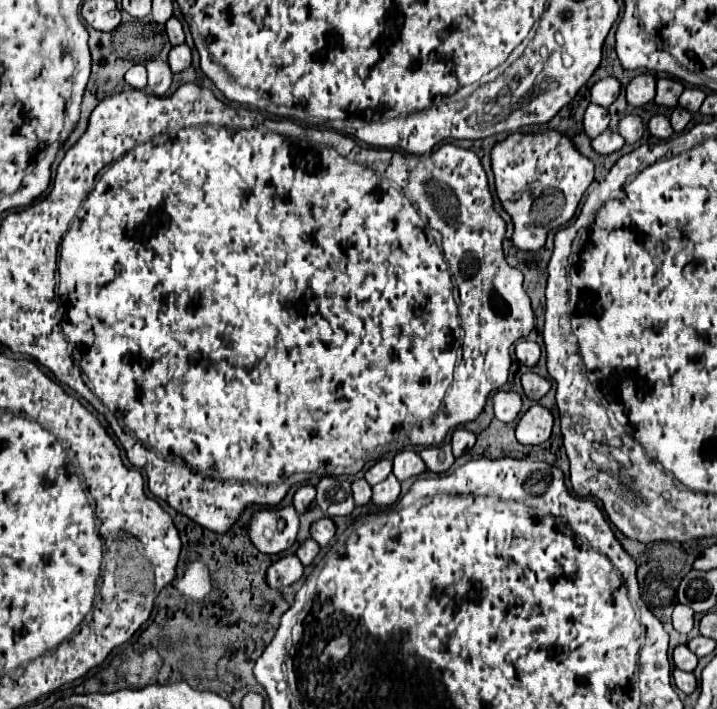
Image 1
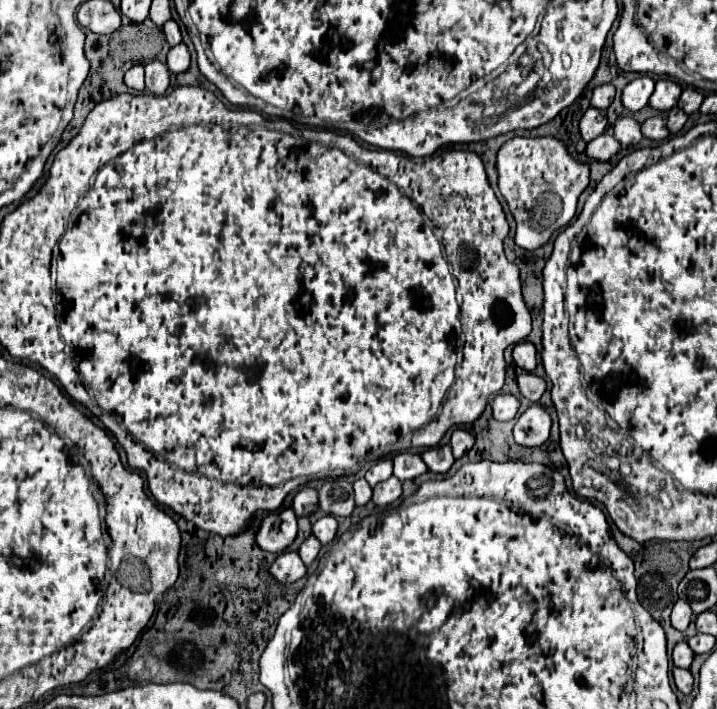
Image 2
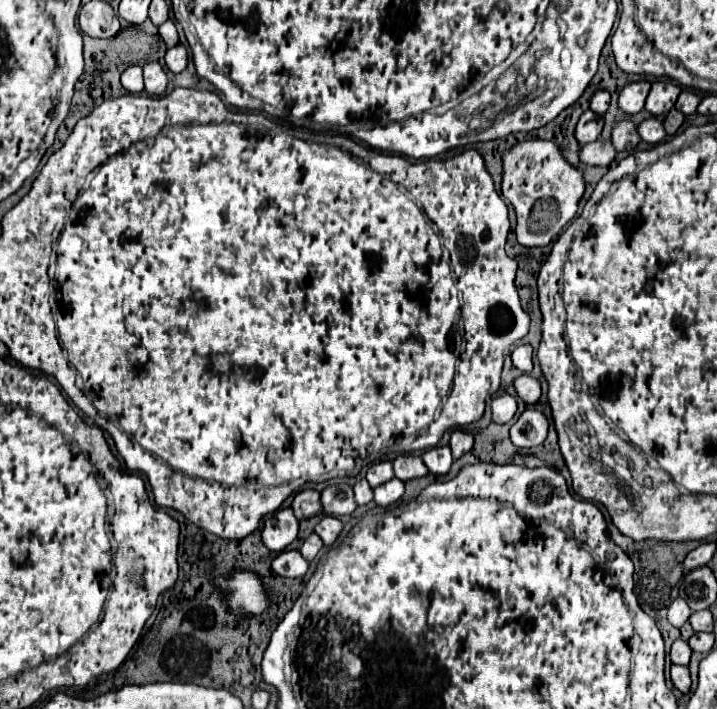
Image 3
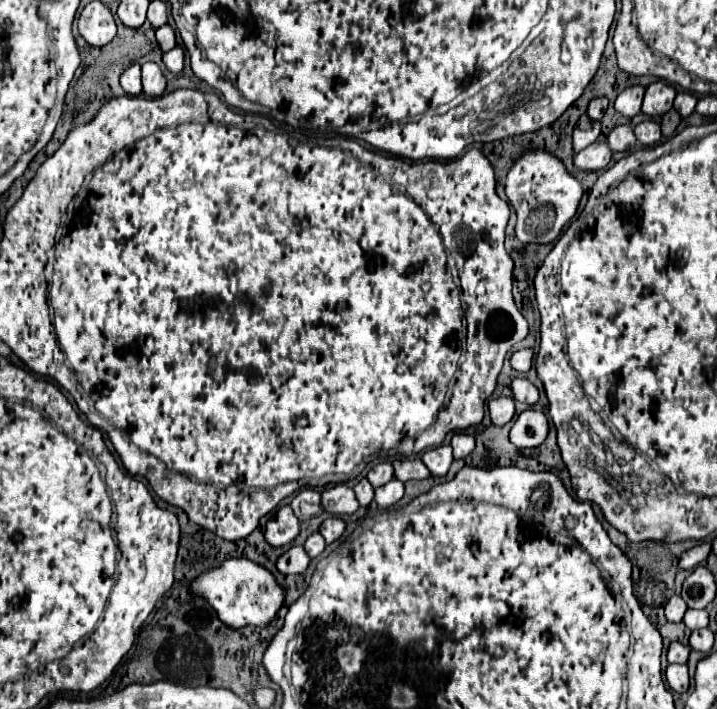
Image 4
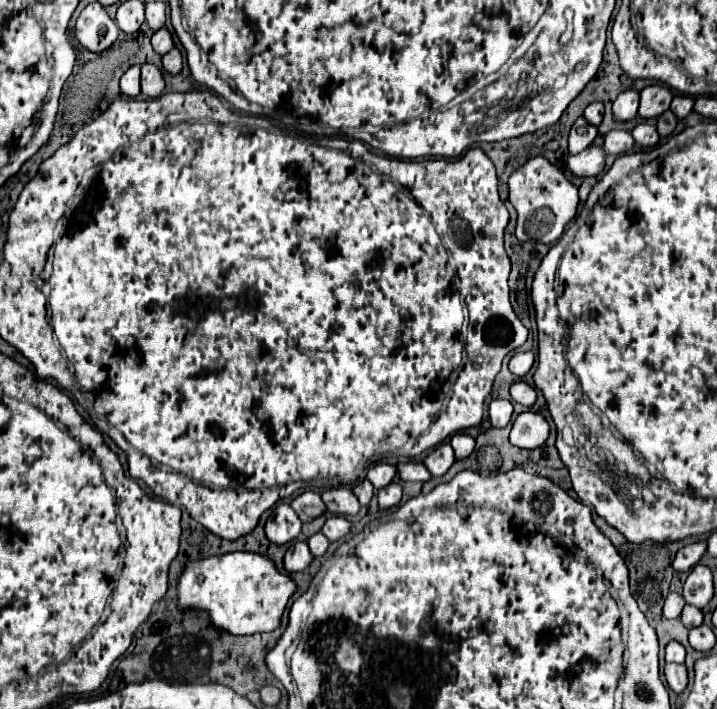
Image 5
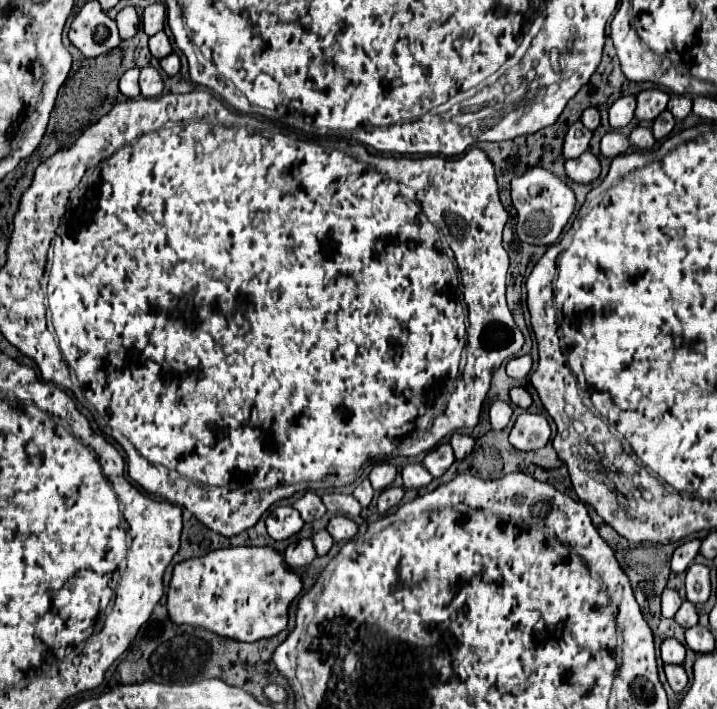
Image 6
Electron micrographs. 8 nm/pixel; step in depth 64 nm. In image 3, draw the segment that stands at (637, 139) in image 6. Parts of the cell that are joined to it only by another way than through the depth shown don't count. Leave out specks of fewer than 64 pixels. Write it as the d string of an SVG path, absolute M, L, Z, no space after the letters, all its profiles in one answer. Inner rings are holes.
M648 118L644 120L640 126L638 126L638 134L644 142L648 144L656 144L656 142L662 142L666 138L666 132L664 132L664 126L658 118Z

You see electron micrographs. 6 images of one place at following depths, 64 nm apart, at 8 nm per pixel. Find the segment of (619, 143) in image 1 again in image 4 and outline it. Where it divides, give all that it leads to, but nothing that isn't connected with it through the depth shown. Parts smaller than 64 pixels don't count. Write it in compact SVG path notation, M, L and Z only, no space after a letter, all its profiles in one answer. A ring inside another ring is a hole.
M594 142L574 156L574 166L584 172L598 172L606 168L606 164L610 162L610 156L612 156L612 150L606 146L606 142Z

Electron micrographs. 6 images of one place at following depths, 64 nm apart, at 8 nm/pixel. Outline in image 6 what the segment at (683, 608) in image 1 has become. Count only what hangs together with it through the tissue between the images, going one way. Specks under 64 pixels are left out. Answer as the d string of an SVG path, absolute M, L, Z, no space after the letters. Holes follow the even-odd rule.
M664 588L664 592L662 592L662 616L664 618L674 618L680 604L682 604L682 598L678 596L678 592L670 590L670 588Z

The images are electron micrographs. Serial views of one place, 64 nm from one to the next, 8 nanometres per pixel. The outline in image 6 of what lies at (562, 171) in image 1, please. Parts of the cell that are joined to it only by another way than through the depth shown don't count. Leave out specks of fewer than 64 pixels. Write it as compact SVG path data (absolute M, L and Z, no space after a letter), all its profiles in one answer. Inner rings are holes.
M530 168L524 176L512 180L512 204L518 210L516 234L528 244L554 244L574 212L574 192L556 174L544 168Z

